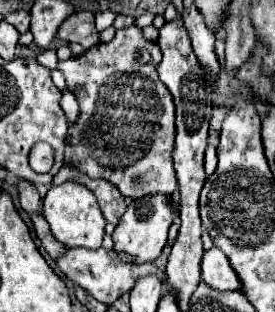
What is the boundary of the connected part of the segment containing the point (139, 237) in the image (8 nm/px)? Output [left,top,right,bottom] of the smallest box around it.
[112,197,174,263]

